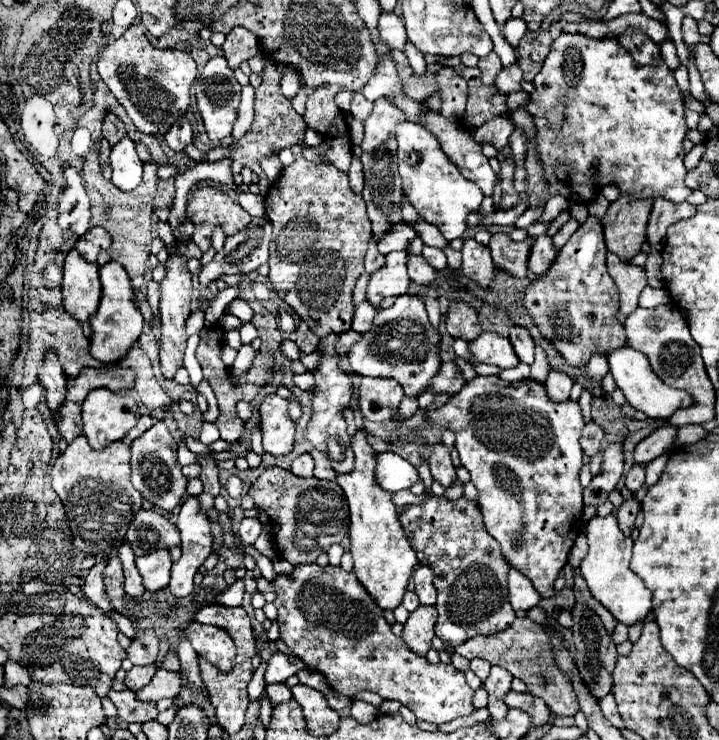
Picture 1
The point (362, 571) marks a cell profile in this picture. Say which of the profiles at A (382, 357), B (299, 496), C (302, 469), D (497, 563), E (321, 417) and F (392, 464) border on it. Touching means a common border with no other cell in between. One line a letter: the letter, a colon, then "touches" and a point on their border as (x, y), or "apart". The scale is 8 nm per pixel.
A: apart
B: touches (347, 503)
C: apart
D: touches (410, 539)
E: touches (354, 458)
F: touches (376, 480)

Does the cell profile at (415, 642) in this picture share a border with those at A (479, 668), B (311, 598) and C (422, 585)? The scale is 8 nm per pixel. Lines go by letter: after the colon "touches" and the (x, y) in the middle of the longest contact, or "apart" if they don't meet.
A: apart
B: touches (411, 649)
C: touches (427, 605)

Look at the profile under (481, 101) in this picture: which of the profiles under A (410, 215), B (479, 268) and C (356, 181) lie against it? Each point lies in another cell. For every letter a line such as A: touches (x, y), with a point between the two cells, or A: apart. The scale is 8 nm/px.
A: apart
B: apart
C: apart

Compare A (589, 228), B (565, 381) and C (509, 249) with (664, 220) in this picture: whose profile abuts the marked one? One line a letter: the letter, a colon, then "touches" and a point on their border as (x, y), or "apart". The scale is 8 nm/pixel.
A: apart
B: apart
C: apart

